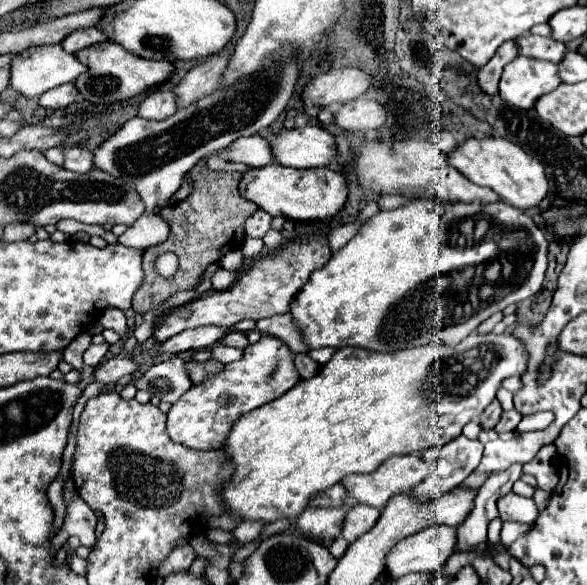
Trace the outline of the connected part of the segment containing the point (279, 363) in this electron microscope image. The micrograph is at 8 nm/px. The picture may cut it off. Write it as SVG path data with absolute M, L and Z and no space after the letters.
M262 336L258 344L244 350L242 360L226 364L222 372L206 376L202 384L192 386L180 400L168 410L168 434L174 442L180 442L194 450L218 450L232 424L246 412L260 408L298 384L300 374L294 368L294 354L276 336Z

